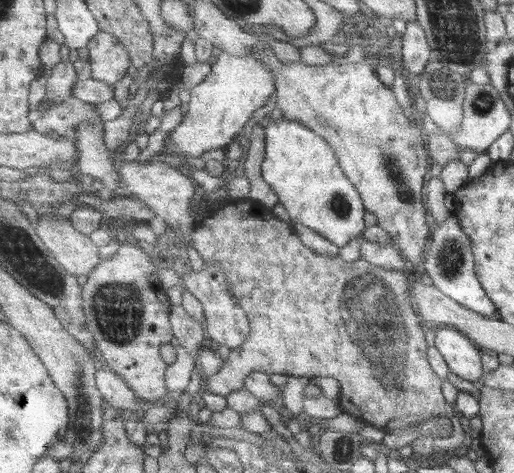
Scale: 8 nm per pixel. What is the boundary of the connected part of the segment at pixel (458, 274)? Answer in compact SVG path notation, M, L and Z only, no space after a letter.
M454 213L448 221L441 225L437 224L436 230L430 233L423 266L425 274L431 278L433 285L446 296L457 301L459 306L463 306L463 308L467 308L483 318L493 318L496 308L493 307L492 301L485 295L475 277L468 235L462 230Z

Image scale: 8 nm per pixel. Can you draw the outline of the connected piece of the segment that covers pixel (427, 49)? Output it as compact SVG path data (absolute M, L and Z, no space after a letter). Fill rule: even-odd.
M416 21L408 22L403 34L401 64L407 72L419 76L433 58L432 48L429 44L425 29Z

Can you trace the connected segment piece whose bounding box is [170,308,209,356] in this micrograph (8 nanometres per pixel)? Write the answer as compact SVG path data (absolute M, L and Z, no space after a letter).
M180 308L173 310L170 323L172 324L174 336L179 339L179 343L183 345L183 348L193 356L197 355L199 346L209 340L205 338L205 326Z

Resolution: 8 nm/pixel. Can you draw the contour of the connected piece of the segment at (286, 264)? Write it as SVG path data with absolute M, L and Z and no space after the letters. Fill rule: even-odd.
M249 199L236 205L224 204L223 206L216 207L211 215L205 217L195 227L192 234L193 246L195 246L196 250L199 250L199 254L203 256L205 262L217 262L222 270L225 270L225 274L229 277L231 290L233 290L233 294L237 294L237 300L241 302L241 307L245 306L245 313L249 318L250 327L252 328L252 333L248 336L248 340L245 340L241 349L232 350L229 359L225 361L221 370L217 374L203 377L203 391L217 393L227 398L230 392L245 388L247 386L248 376L255 371L266 372L267 374L285 374L288 377L306 376L310 379L315 376L333 377L340 382L338 401L339 407L345 414L351 414L351 416L365 420L365 423L369 423L369 427L379 427L383 430L394 428L395 426L401 428L413 427L417 423L425 423L425 421L429 421L429 419L435 417L447 417L454 422L453 434L447 438L420 438L414 444L415 451L422 457L436 457L438 455L444 456L457 450L457 446L463 440L463 430L461 430L461 424L457 420L458 412L453 410L453 406L445 400L445 396L441 392L443 390L441 388L443 382L441 382L440 375L433 370L433 367L429 363L428 347L427 342L425 342L425 323L419 322L418 312L415 312L415 308L413 308L415 304L411 304L411 298L409 298L411 296L409 294L409 282L412 281L411 274L407 270L387 270L383 266L377 266L363 258L355 262L347 262L339 254L333 257L317 254L317 252L305 246L299 239L299 236L295 235L294 232L295 226L292 223L287 224L287 222L277 219L277 216L271 214L271 210L268 210L266 207L263 208L261 203L253 202Z

